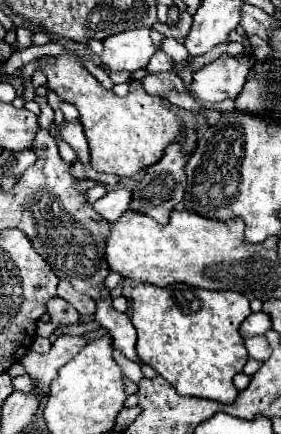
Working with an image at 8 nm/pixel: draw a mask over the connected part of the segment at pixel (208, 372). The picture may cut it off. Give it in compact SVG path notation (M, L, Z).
M140 283L130 291L132 323L138 331L136 353L158 375L172 383L180 395L234 403L238 389L232 379L248 361L238 329L252 313L246 297L234 291L208 291L190 285L154 287Z

